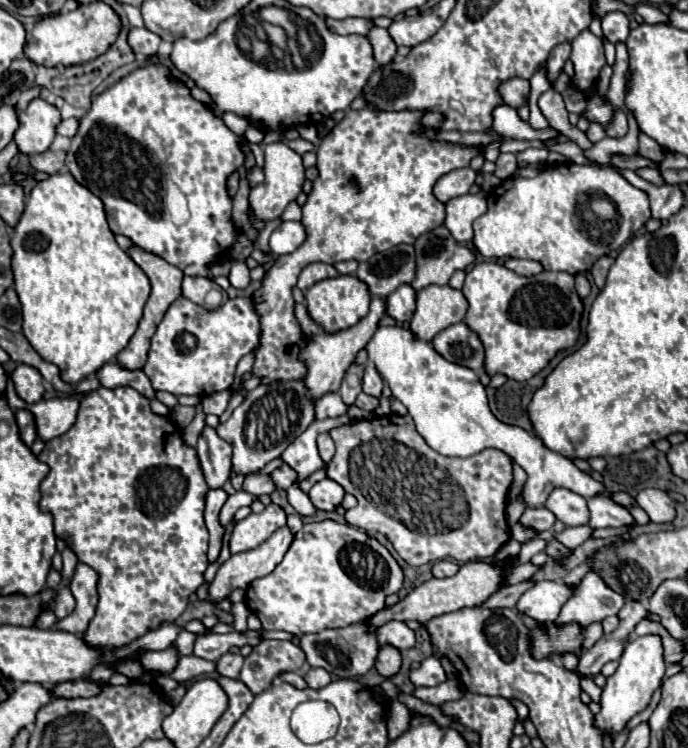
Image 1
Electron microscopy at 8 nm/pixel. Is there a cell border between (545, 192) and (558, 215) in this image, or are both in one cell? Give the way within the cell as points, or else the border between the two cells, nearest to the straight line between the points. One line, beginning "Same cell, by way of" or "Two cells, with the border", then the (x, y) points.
Same cell, by way of (551, 204)

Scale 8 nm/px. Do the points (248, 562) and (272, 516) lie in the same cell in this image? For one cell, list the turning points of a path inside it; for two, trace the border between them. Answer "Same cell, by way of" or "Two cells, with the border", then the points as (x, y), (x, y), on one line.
Two cells, with the border (232, 554), (256, 549), (260, 544), (267, 542), (268, 538), (271, 538), (272, 534), (276, 533), (276, 530), (287, 526)

